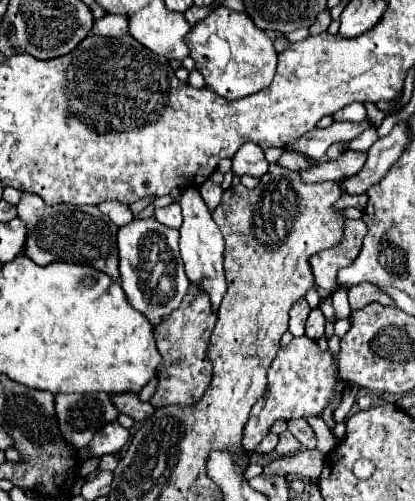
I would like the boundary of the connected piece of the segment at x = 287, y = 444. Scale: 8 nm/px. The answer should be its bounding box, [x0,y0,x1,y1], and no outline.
[275,430,301,456]

